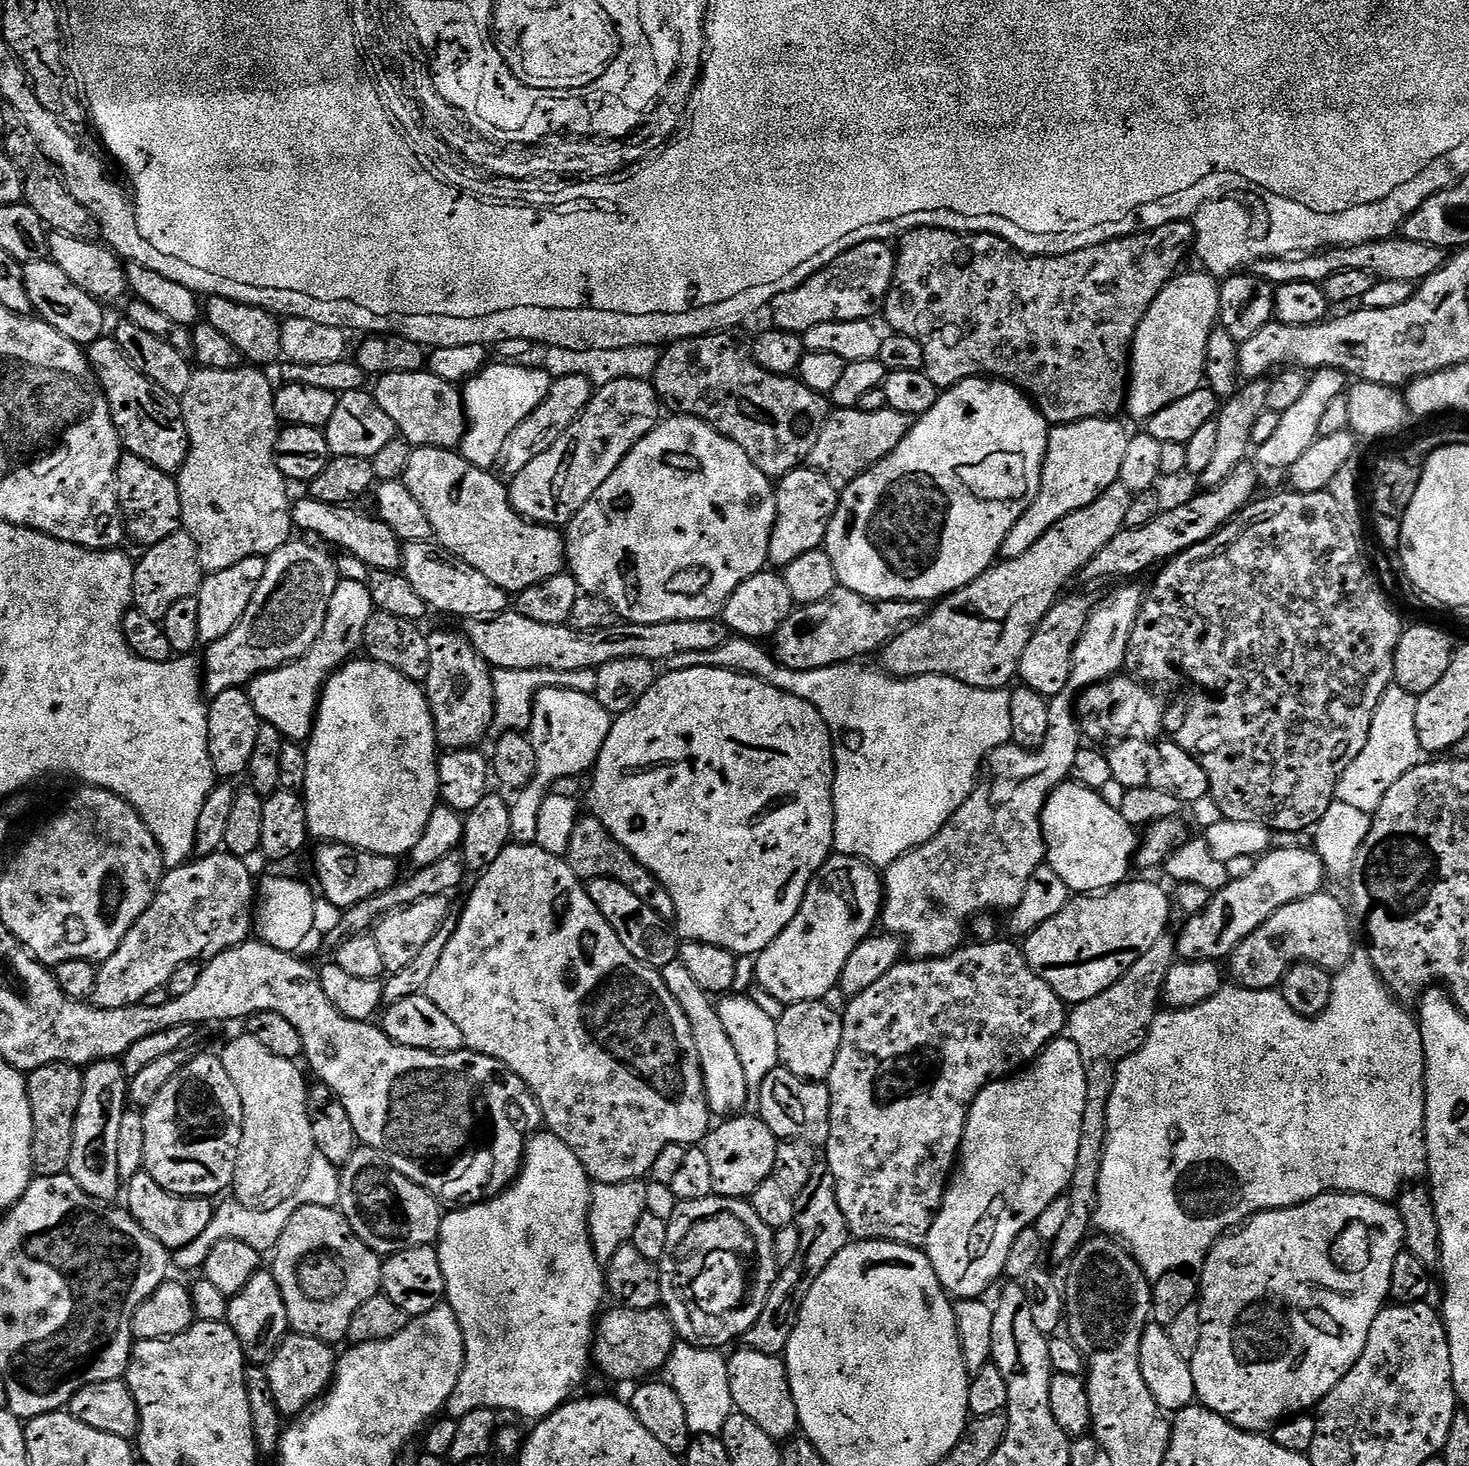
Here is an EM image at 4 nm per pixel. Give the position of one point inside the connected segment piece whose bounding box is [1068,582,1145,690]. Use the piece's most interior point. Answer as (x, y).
(1100, 651)

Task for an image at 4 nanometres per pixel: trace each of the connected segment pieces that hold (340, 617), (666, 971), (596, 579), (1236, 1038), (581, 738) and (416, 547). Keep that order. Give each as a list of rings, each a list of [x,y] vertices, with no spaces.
[[[337,579],[330,606],[326,610],[326,622],[307,654],[300,660],[292,660],[280,668],[255,676],[246,685],[250,702],[261,721],[274,726],[285,741],[307,741],[316,723],[316,710],[325,681],[363,649],[366,622],[370,622],[373,611],[367,583]]]
[[[677,958],[670,966],[659,969],[660,977],[666,982],[666,990],[674,994],[678,1006],[682,1006],[682,1014],[686,1014],[686,1022],[690,1022],[690,1030],[694,1034],[694,1046],[698,1046],[698,1062],[702,1070],[702,1082],[706,1090],[706,1102],[713,1117],[731,1118],[743,1113],[747,1106],[747,1082],[742,1070],[741,1059],[730,1040],[726,1029],[719,1018],[719,1010],[713,997],[693,976],[686,971],[686,966]]]
[[[669,415],[661,419],[656,428],[646,434],[646,438],[639,440],[634,447],[624,456],[624,460],[598,486],[594,498],[578,510],[566,528],[566,564],[570,569],[570,575],[578,581],[585,593],[606,598],[610,606],[614,606],[617,617],[621,621],[630,624],[657,624],[658,622],[674,622],[675,620],[714,620],[723,613],[730,594],[746,578],[765,571],[768,564],[768,547],[770,546],[770,534],[776,521],[776,490],[773,481],[754,462],[750,462],[746,450],[738,446],[738,442],[730,442],[722,434],[714,431],[709,424],[695,416]]]
[[[1353,955],[1351,962],[1345,968],[1341,968],[1335,973],[1332,981],[1332,997],[1330,1006],[1321,1016],[1300,1016],[1280,997],[1279,991],[1269,990],[1266,992],[1255,992],[1245,988],[1235,986],[1225,987],[1214,998],[1202,1002],[1193,1008],[1182,1008],[1179,1010],[1164,1010],[1157,1015],[1152,1029],[1148,1031],[1146,1042],[1137,1052],[1130,1054],[1118,1066],[1116,1071],[1116,1081],[1114,1090],[1110,1094],[1108,1103],[1108,1141],[1104,1147],[1104,1157],[1102,1158],[1102,1170],[1098,1178],[1098,1206],[1096,1207],[1095,1227],[1101,1233],[1107,1234],[1113,1238],[1119,1238],[1130,1249],[1134,1259],[1142,1266],[1146,1278],[1150,1281],[1156,1281],[1162,1278],[1162,1274],[1167,1272],[1178,1272],[1181,1270],[1196,1270],[1204,1263],[1208,1257],[1209,1250],[1215,1246],[1216,1241],[1221,1236],[1231,1233],[1233,1230],[1241,1227],[1245,1222],[1258,1215],[1260,1212],[1269,1212],[1279,1208],[1293,1208],[1299,1204],[1304,1204],[1307,1200],[1313,1200],[1319,1196],[1325,1196],[1328,1192],[1350,1192],[1354,1196],[1369,1196],[1375,1200],[1395,1201],[1400,1193],[1404,1191],[1406,1185],[1411,1186],[1417,1182],[1423,1181],[1428,1175],[1428,1151],[1426,1150],[1426,1138],[1424,1137],[1424,1123],[1426,1122],[1426,1098],[1424,1097],[1424,1047],[1422,1046],[1422,1034],[1417,1017],[1407,1012],[1405,1005],[1391,995],[1384,987],[1380,976],[1374,970],[1374,966],[1368,960],[1367,955]]]
[[[544,688],[536,693],[532,700],[532,727],[530,739],[536,755],[536,776],[524,788],[519,789],[511,801],[510,832],[511,841],[515,844],[533,844],[538,832],[538,814],[541,813],[542,802],[553,791],[552,784],[559,785],[565,778],[583,777],[595,768],[596,759],[612,729],[613,713],[608,712],[596,701],[591,692],[578,690],[562,690],[561,688]]]
[[[434,542],[404,544],[400,568],[410,586],[421,595],[433,613],[445,612],[448,616],[459,618],[479,618],[509,611],[510,596],[502,590],[502,586],[494,586],[486,574],[474,570],[474,566],[463,564],[458,557]]]

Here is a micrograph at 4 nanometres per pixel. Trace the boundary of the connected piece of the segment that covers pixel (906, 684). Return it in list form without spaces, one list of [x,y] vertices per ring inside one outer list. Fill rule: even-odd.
[[[733,635],[718,650],[706,650],[702,654],[678,654],[666,662],[667,671],[677,672],[687,668],[725,668],[731,672],[741,672],[747,676],[758,678],[786,694],[794,694],[822,714],[826,726],[832,735],[832,759],[836,762],[836,777],[832,783],[832,801],[834,802],[834,848],[841,856],[857,856],[867,864],[883,870],[892,864],[899,856],[906,852],[913,852],[921,848],[928,841],[933,840],[940,833],[942,826],[946,826],[948,819],[970,798],[970,794],[976,788],[978,773],[983,765],[985,756],[998,746],[1009,743],[1012,739],[1010,730],[1010,695],[1004,690],[990,688],[971,688],[962,682],[958,682],[949,676],[914,676],[911,678],[897,678],[888,675],[883,670],[875,672],[872,668],[859,668],[859,663],[835,664],[829,668],[818,670],[802,670],[795,672],[786,666],[782,666],[776,660],[771,651],[764,649],[763,643],[754,640],[745,640],[742,636]]]

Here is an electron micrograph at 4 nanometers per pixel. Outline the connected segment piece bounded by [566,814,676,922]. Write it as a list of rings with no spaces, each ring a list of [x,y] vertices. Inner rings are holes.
[[[591,814],[583,816],[573,823],[566,849],[568,865],[570,870],[574,870],[576,877],[585,882],[598,878],[614,878],[614,882],[622,882],[622,886],[627,886],[637,898],[642,898],[642,902],[646,902],[646,906],[650,906],[650,910],[658,913],[664,921],[675,921],[674,898],[670,898],[662,882],[658,882],[658,878],[654,878],[654,874],[650,874],[650,870],[646,870],[646,866],[642,866],[642,862],[638,862],[638,858],[634,858],[634,854],[630,854],[626,846],[622,846],[612,837],[610,830],[602,826],[598,817]]]

